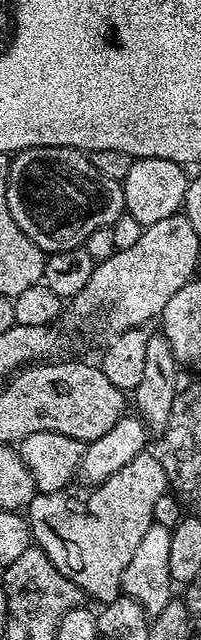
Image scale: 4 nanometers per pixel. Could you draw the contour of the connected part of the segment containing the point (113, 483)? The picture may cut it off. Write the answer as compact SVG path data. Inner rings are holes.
M151 451L137 454L117 475L109 475L90 490L88 497L70 497L70 492L41 493L29 502L25 516L34 544L88 598L98 603L121 596L125 567L137 551L145 531L156 524L155 508L168 492L166 473L160 458Z

